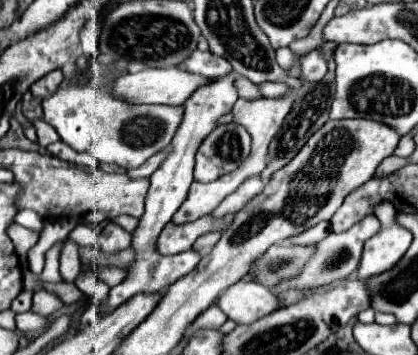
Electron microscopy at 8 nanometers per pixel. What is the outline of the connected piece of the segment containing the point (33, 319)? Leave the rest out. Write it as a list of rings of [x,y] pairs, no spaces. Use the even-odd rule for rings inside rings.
[[[35,312],[17,314],[17,330],[19,332],[45,332],[49,320]]]

